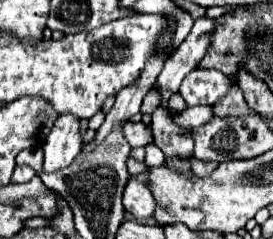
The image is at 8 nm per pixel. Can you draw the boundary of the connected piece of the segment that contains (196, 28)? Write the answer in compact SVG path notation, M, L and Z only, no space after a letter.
M199 18L195 20L189 36L183 40L183 44L173 52L173 56L167 58L157 84L159 84L159 92L163 96L161 106L167 110L167 102L171 98L171 94L175 94L181 86L181 80L197 68L197 62L201 60L201 56L205 56L207 48L209 48L209 36L213 32L215 20L211 18Z

